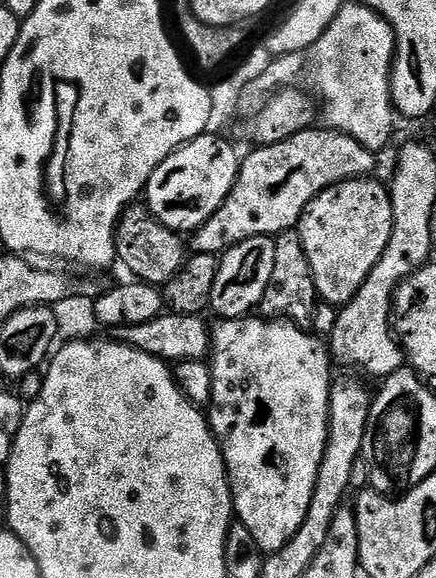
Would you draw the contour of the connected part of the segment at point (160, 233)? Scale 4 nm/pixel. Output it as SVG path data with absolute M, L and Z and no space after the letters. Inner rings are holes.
M135 201L118 218L118 228L114 230L114 250L119 264L123 263L131 271L135 280L143 283L164 285L182 271L188 258L188 247L182 244L183 236L168 229L150 212L145 202Z

